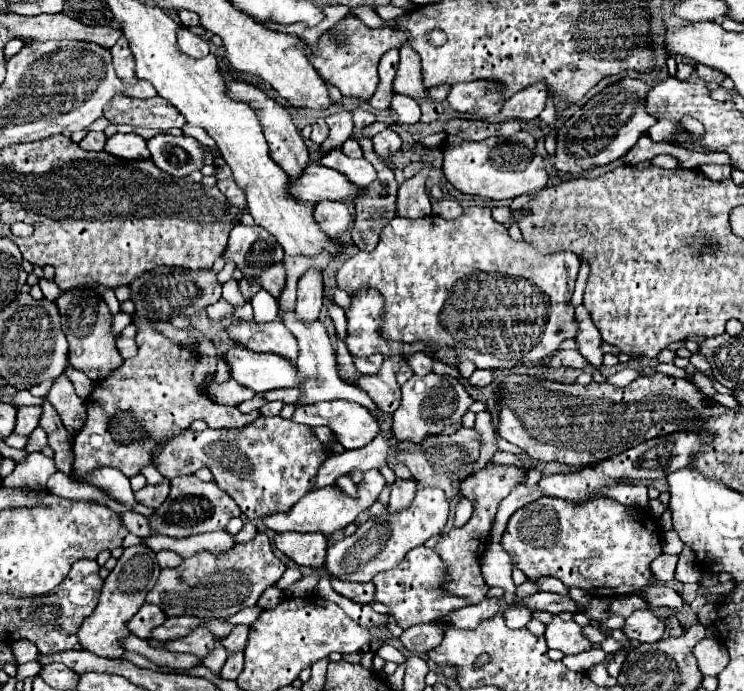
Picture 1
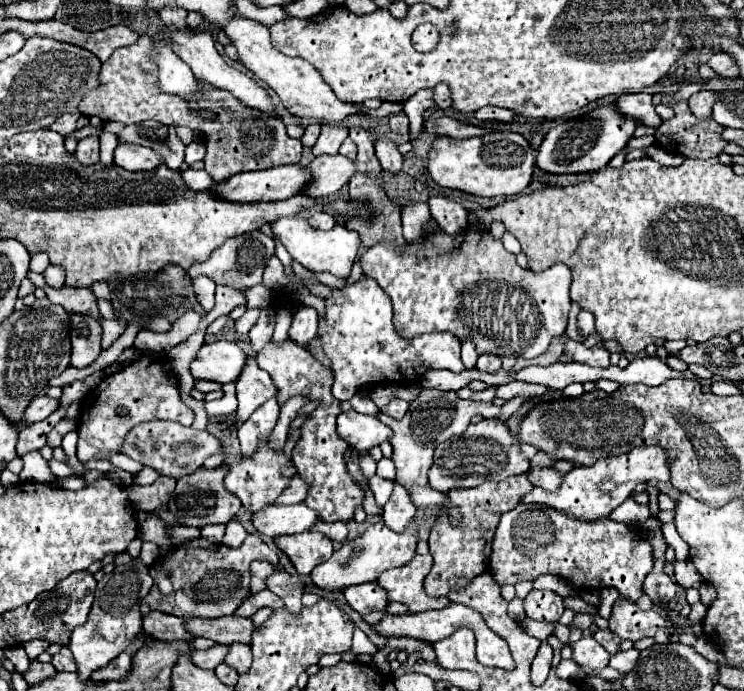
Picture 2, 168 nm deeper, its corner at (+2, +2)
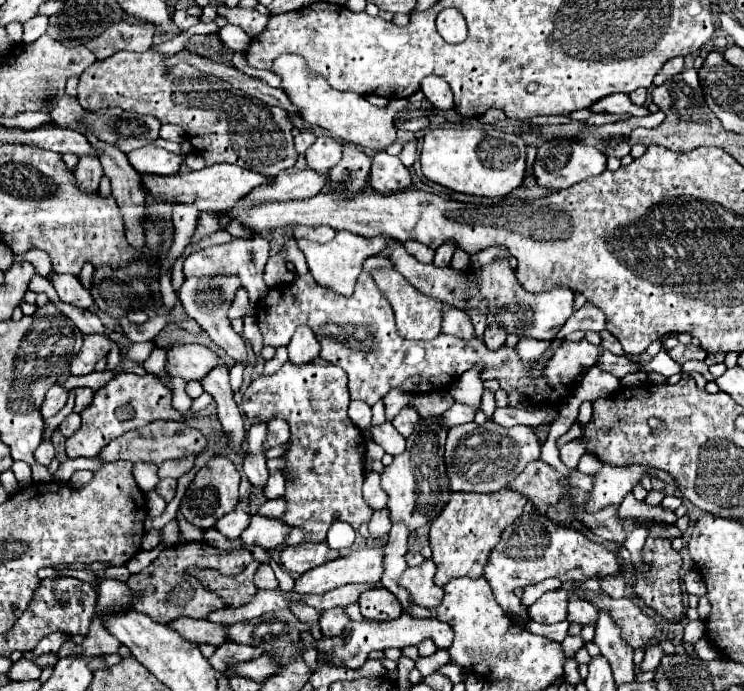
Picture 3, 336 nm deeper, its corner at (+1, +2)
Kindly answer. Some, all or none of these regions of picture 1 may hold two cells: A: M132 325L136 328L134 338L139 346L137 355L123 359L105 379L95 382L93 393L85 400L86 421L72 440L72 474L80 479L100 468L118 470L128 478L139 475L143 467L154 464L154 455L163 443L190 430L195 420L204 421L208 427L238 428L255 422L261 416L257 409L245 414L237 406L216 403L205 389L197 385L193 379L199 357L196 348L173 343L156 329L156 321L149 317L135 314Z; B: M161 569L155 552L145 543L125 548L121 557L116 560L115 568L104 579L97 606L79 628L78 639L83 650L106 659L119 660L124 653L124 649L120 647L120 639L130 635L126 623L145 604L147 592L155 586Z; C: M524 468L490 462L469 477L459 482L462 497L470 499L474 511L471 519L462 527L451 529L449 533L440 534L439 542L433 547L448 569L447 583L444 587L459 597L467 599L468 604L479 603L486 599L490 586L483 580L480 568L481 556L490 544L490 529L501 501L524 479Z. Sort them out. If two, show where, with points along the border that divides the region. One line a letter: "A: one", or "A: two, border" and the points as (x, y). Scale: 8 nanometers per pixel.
A: one
B: one
C: one

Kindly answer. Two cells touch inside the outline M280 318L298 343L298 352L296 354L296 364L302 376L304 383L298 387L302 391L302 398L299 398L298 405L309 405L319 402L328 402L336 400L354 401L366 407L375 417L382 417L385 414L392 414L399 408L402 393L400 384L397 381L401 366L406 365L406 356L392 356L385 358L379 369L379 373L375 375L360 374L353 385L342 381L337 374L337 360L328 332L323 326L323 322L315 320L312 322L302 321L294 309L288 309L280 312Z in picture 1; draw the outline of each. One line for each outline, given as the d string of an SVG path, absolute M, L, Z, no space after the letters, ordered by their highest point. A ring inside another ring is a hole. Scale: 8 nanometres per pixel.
M288 309L285 312L280 312L280 318L298 343L298 352L296 354L296 364L302 376L304 383L298 387L302 391L302 398L299 398L298 405L309 405L319 402L328 402L336 400L354 401L366 407L368 411L372 412L375 417L382 417L385 412L379 408L379 404L374 403L373 399L360 390L358 387L352 386L349 383L342 381L337 374L337 360L328 332L323 326L323 322L315 320L312 322L302 321L294 309Z
M392 356L385 358L379 373L375 373L375 375L360 374L353 381L352 386L365 391L374 403L379 404L379 408L382 408L385 414L392 414L399 408L402 397L396 374L398 374L401 366L406 365L405 357Z

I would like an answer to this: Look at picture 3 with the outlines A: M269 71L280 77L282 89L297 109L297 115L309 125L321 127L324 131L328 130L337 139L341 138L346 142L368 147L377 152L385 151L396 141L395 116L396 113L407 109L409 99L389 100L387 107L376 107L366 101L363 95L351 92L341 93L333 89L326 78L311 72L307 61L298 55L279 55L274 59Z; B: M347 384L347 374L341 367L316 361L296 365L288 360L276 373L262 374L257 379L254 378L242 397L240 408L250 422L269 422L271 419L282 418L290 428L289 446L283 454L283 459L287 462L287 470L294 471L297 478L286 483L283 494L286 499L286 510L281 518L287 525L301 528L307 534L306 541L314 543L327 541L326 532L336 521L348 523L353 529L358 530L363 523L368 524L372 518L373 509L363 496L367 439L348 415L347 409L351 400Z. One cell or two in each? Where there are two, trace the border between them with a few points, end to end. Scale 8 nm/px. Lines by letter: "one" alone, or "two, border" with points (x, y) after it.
A: one
B: one

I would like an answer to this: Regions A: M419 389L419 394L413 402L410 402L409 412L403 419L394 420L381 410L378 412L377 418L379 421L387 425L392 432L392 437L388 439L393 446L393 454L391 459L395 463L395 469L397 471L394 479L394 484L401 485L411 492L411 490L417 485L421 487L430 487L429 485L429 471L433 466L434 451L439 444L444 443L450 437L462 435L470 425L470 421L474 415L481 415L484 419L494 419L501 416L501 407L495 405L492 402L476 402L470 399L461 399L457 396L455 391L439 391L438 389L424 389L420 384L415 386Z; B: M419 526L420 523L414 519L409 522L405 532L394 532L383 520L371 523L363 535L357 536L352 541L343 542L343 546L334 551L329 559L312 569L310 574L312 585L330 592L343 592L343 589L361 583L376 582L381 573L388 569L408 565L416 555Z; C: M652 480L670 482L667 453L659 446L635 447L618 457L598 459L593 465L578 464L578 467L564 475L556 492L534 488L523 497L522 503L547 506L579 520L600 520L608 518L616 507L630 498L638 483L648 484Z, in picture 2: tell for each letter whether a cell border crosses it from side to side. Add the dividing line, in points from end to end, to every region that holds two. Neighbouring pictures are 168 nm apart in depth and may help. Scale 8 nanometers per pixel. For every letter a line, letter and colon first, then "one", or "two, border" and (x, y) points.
A: one
B: one
C: one

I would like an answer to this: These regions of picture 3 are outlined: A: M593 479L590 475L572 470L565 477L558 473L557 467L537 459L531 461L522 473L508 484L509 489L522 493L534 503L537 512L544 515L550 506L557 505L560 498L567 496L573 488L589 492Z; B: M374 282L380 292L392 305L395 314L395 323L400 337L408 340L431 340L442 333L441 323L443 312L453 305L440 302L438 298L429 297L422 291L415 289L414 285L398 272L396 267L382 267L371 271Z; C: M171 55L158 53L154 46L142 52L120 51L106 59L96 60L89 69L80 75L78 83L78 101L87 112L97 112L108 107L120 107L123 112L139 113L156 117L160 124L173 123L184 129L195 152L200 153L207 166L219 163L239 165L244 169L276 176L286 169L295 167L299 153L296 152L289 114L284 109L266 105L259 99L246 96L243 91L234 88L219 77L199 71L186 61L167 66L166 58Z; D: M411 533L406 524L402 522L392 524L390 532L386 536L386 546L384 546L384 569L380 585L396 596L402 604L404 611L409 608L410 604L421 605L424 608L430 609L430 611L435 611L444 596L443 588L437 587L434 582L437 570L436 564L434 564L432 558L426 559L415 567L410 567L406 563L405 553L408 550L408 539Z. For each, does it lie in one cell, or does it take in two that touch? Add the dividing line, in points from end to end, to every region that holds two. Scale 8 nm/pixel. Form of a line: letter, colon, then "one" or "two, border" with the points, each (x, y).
A: one
B: one
C: one
D: two, border (409, 566), (401, 573), (397, 583), (408, 594), (411, 603)

